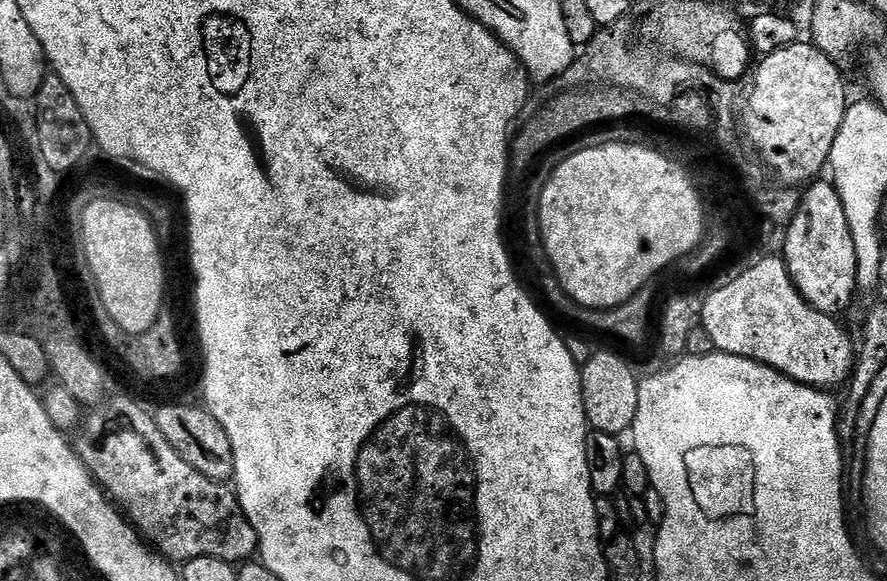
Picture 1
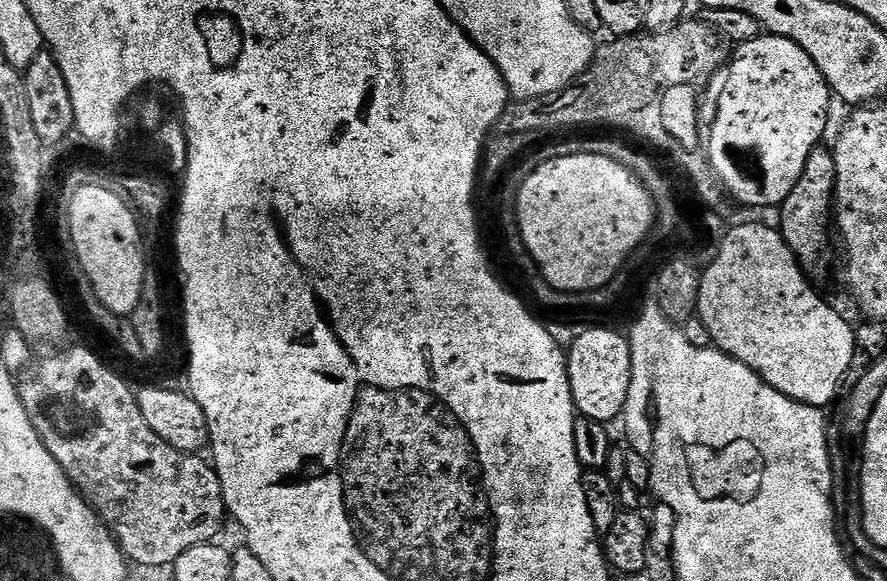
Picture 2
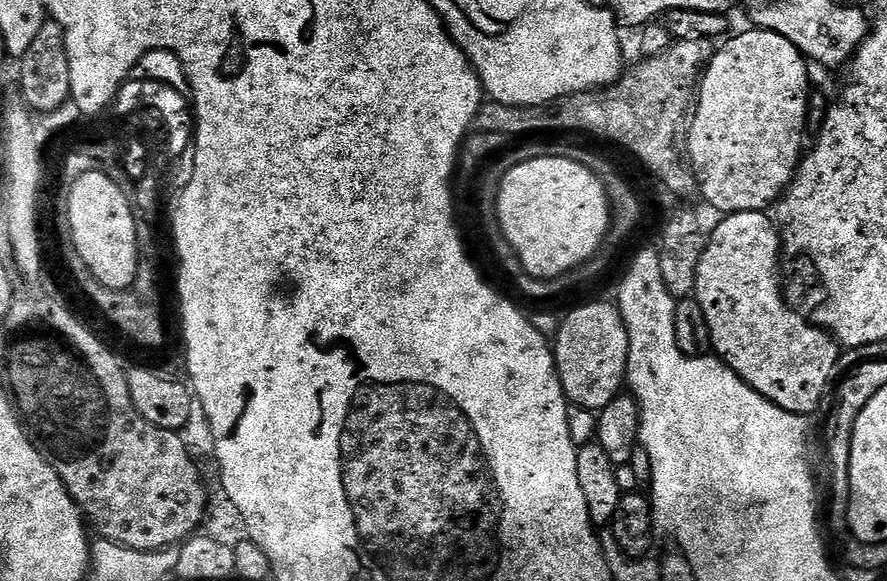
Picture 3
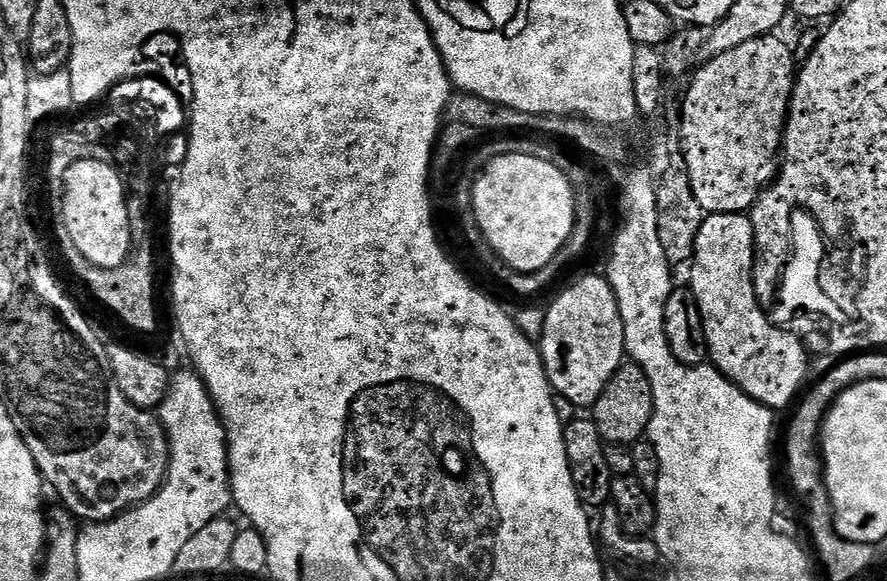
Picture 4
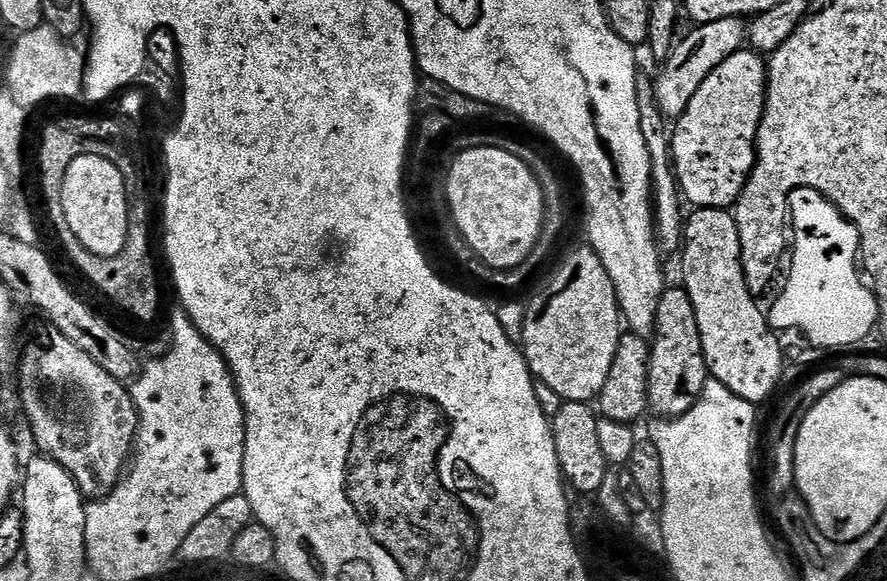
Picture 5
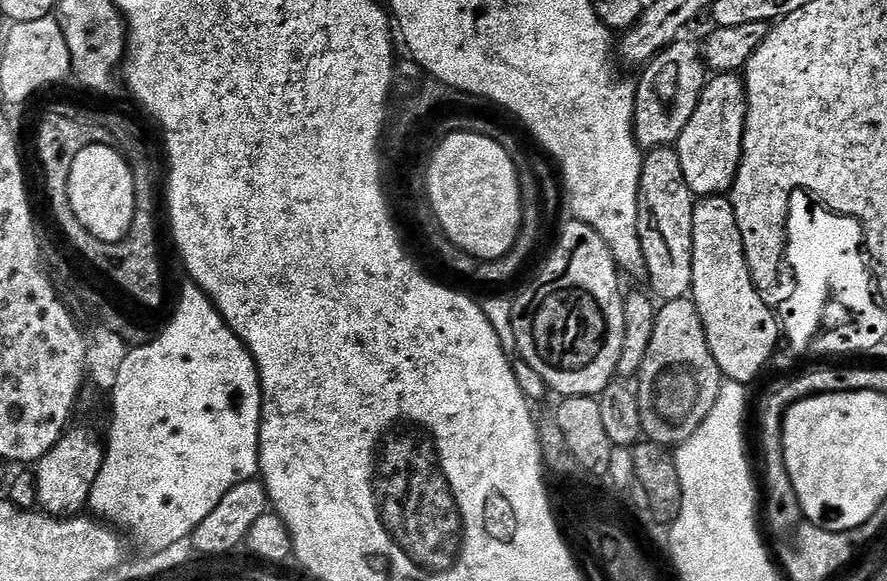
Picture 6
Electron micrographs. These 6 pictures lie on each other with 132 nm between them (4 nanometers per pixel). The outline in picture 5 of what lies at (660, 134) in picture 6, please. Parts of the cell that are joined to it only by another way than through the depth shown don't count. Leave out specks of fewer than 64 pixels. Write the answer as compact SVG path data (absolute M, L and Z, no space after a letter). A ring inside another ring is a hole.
M738 16L706 22L691 30L683 41L681 39L675 45L671 55L659 69L659 76L657 74L654 80L656 105L668 120L679 119L688 109L690 100L694 98L702 82L710 78L710 74L714 74L714 70L718 70L718 66L722 66L722 62L730 58L730 54L741 51L746 44L746 24Z

